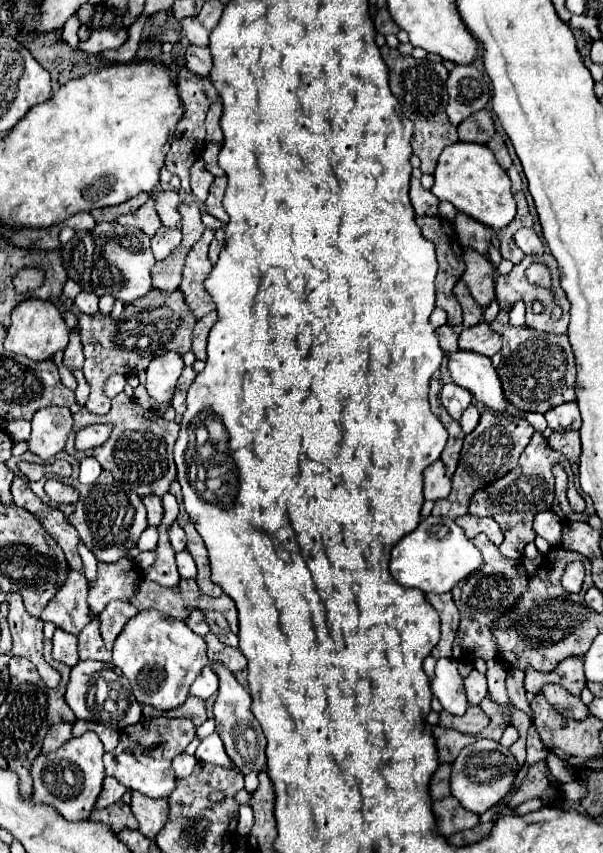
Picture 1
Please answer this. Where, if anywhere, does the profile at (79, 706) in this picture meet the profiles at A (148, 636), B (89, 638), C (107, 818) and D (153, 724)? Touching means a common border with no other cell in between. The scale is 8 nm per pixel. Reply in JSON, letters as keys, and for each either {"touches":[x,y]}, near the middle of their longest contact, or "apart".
{"A":{"touches":[128,680]},"B":{"touches":[95,660]},"C":"apart","D":{"touches":[131,724]}}

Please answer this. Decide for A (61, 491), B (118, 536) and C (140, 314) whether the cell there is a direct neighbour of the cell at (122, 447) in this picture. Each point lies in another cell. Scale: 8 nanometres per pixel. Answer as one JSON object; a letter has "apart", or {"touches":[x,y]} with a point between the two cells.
{"A":"apart","B":{"touches":[113,475]},"C":{"touches":[98,414]}}

